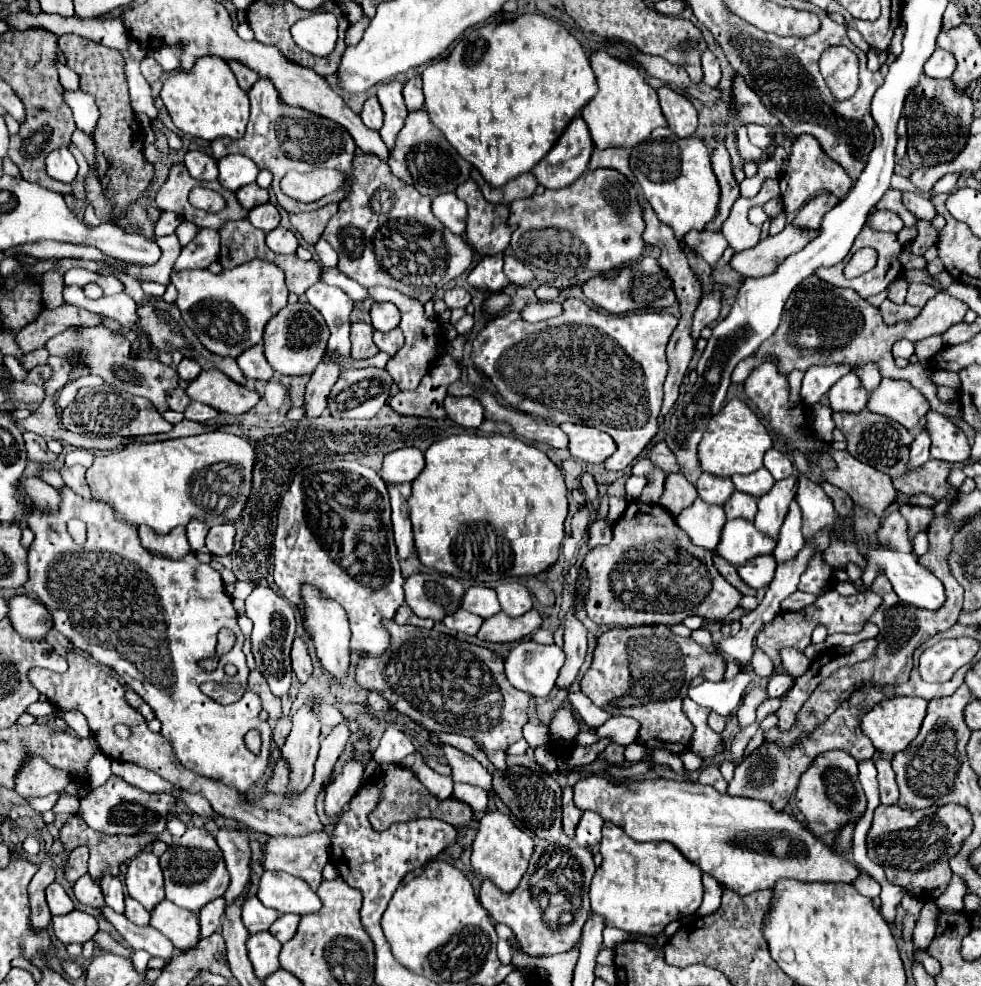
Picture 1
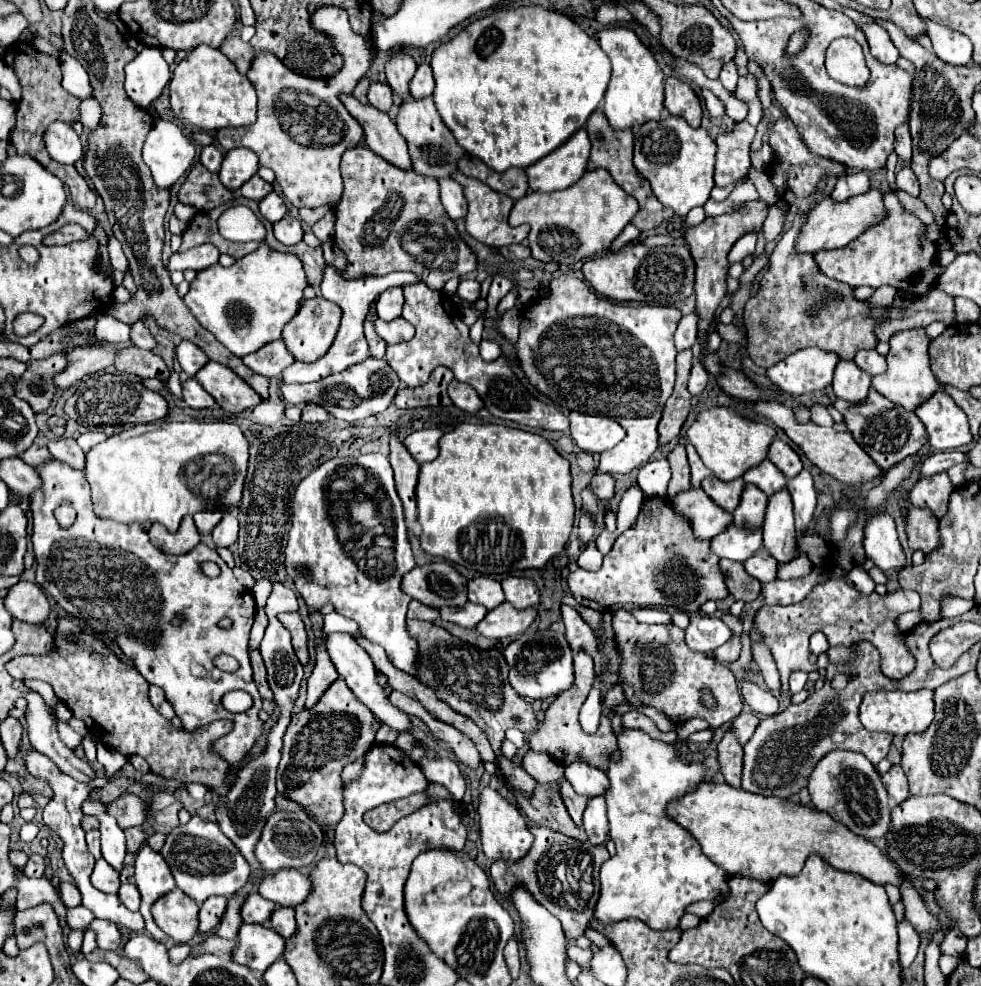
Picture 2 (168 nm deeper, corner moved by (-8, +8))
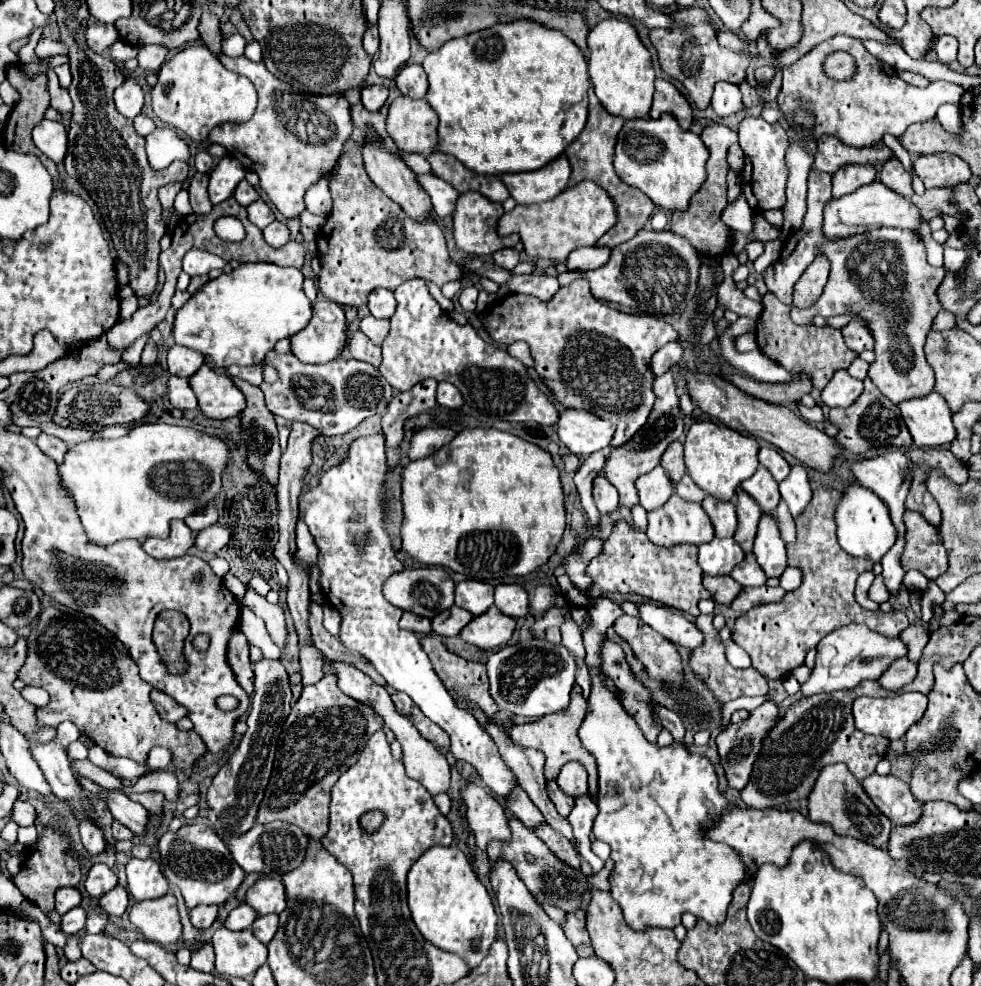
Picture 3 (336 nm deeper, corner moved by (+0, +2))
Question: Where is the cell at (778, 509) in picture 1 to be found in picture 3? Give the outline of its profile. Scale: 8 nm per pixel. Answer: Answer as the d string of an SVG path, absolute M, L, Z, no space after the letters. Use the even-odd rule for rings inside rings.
M762 515L754 541L754 555L766 577L780 577L786 569L786 547L778 525L770 515Z

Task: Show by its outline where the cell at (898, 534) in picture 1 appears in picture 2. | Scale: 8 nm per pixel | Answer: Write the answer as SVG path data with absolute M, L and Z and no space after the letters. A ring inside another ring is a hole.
M912 507L906 517L906 541L908 547L924 549L930 553L938 545L938 519L932 515L930 509Z

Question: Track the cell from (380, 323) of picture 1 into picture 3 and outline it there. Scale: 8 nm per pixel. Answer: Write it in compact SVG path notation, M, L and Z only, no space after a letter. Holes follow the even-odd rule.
M374 289L368 295L368 309L376 319L390 319L396 309L394 293L388 289Z

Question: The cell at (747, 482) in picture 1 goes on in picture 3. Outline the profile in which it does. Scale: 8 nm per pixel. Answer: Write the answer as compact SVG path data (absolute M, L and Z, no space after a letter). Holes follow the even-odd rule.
M758 467L758 471L740 485L762 509L762 513L772 513L780 501L778 483L770 475L768 469Z

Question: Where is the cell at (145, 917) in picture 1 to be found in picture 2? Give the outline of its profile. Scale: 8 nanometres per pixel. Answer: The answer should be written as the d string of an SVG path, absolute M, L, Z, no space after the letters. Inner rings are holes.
M134 883L120 885L118 897L130 911L138 911L140 909L140 893L138 893L138 887Z

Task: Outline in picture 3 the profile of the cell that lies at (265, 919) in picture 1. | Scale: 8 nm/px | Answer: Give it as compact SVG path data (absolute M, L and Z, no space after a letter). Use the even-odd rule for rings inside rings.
M240 903L236 909L230 911L230 915L224 921L224 927L232 931L244 931L252 925L254 919L256 919L256 913L246 903Z

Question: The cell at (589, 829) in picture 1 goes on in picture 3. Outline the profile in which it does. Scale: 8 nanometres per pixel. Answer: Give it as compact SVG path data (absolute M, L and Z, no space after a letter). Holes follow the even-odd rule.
M580 795L574 799L574 807L572 813L568 815L568 821L574 829L574 837L580 849L580 855L590 863L592 871L600 871L600 867L604 867L604 861L600 857L596 857L590 849L590 835L592 835L592 823L596 819L598 807L594 803L594 799L590 795Z

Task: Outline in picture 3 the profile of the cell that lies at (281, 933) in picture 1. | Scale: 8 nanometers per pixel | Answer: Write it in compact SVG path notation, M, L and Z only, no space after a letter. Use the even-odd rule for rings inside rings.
M262 915L262 917L256 917L250 931L262 943L270 943L274 933L276 933L276 927L278 927L278 915Z

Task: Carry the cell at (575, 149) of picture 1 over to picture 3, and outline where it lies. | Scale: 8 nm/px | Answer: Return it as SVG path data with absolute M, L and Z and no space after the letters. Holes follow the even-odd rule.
M560 155L556 161L548 163L540 171L528 173L506 173L500 177L510 191L510 197L520 205L542 203L558 193L562 193L570 179L570 163L566 155Z

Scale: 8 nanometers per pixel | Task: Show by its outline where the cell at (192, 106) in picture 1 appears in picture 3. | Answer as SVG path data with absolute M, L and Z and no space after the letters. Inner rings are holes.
M190 45L174 53L156 75L158 83L150 91L156 117L180 129L196 143L206 141L216 125L226 121L246 121L256 109L256 89L252 81L228 71L206 45Z

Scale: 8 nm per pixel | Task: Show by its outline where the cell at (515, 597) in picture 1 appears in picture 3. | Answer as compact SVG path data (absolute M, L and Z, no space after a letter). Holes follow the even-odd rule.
M498 585L494 605L508 617L526 617L528 613L528 595L520 585Z

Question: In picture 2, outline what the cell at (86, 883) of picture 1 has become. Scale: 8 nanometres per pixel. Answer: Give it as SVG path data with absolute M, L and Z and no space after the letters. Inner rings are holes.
M100 859L92 871L92 885L104 893L118 893L120 877L104 859Z

